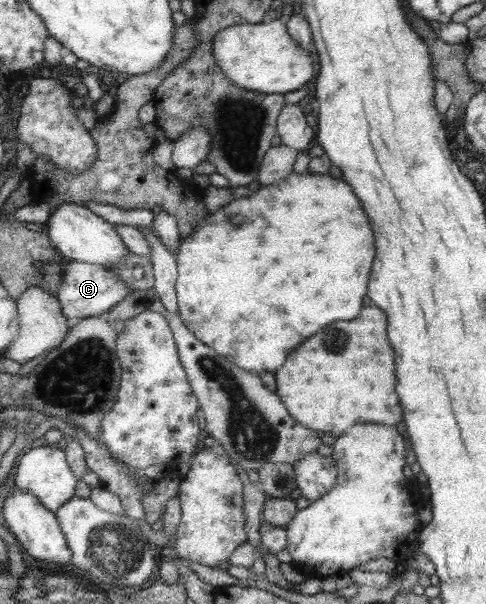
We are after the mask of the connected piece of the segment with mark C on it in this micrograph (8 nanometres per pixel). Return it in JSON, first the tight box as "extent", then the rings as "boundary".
{"extent":[56,259,131,321],"boundary":[[[66,259],[63,262],[62,284],[58,288],[56,297],[62,316],[68,321],[75,321],[101,316],[104,312],[107,312],[108,308],[131,293],[130,288],[127,288],[110,270],[104,270],[102,265],[91,265]]]}

